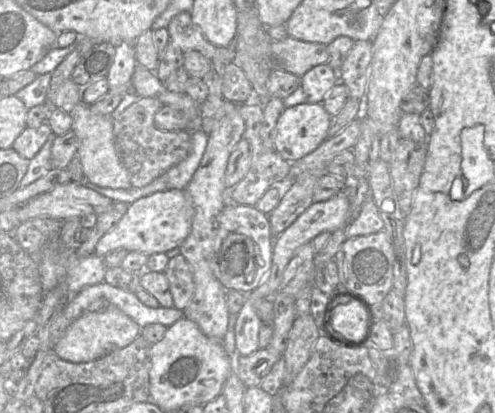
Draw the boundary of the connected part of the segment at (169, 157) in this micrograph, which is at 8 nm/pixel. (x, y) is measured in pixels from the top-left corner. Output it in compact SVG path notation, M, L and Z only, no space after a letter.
M140 97L121 114L112 119L116 150L127 169L132 187L140 188L182 162L190 153L191 132L162 131L155 127L154 116L163 104L153 97Z

